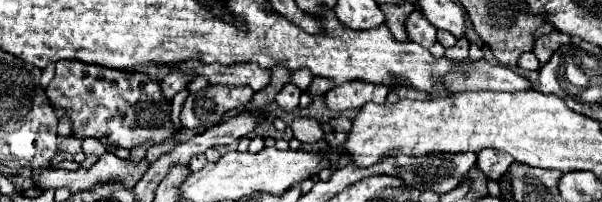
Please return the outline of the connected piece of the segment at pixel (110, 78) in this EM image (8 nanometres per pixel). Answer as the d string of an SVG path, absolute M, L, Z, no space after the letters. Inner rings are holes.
M60 60L56 64L56 76L52 78L50 86L46 88L46 96L50 106L54 108L54 114L58 120L68 116L72 124L72 136L74 138L96 138L104 146L118 146L132 150L140 144L164 144L166 140L172 140L178 128L174 128L170 120L170 100L162 96L162 88L158 80L150 80L146 74L120 74L120 70L104 68L104 66L86 66L76 60Z

